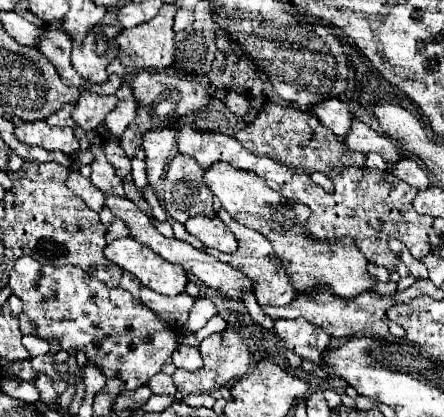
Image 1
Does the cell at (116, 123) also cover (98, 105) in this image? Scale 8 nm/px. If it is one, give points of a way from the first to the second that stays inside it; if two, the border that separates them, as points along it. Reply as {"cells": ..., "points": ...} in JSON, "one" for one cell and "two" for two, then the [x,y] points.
{"cells":"two","points":[[104,123],[105,117],[107,117],[107,115],[111,111],[113,111],[113,109],[115,109],[116,104],[119,102],[119,98],[115,94]]}

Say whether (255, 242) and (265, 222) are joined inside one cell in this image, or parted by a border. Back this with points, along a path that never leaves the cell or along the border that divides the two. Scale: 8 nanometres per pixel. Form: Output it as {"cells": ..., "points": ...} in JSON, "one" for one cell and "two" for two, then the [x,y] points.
{"cells":"two","points":[[222,208],[235,221],[238,221],[246,228],[258,231],[271,242],[291,284]]}

